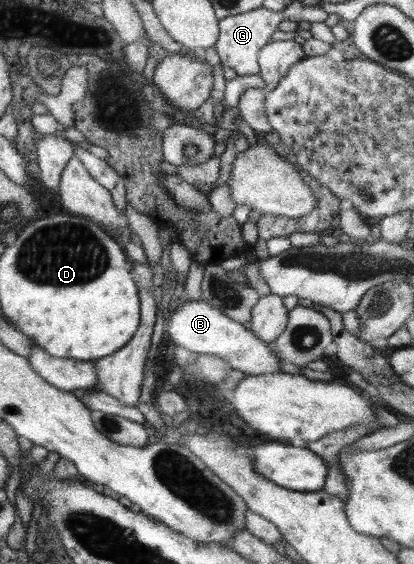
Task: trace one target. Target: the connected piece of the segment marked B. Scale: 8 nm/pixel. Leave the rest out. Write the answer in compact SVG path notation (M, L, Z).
M200 299L186 301L176 311L170 312L165 320L165 326L176 346L194 353L218 355L224 361L228 361L228 365L232 365L232 369L236 371L242 371L248 375L282 373L281 359L276 356L276 352L269 347L268 343L256 338L250 329L246 329L241 323L224 315L220 309Z

